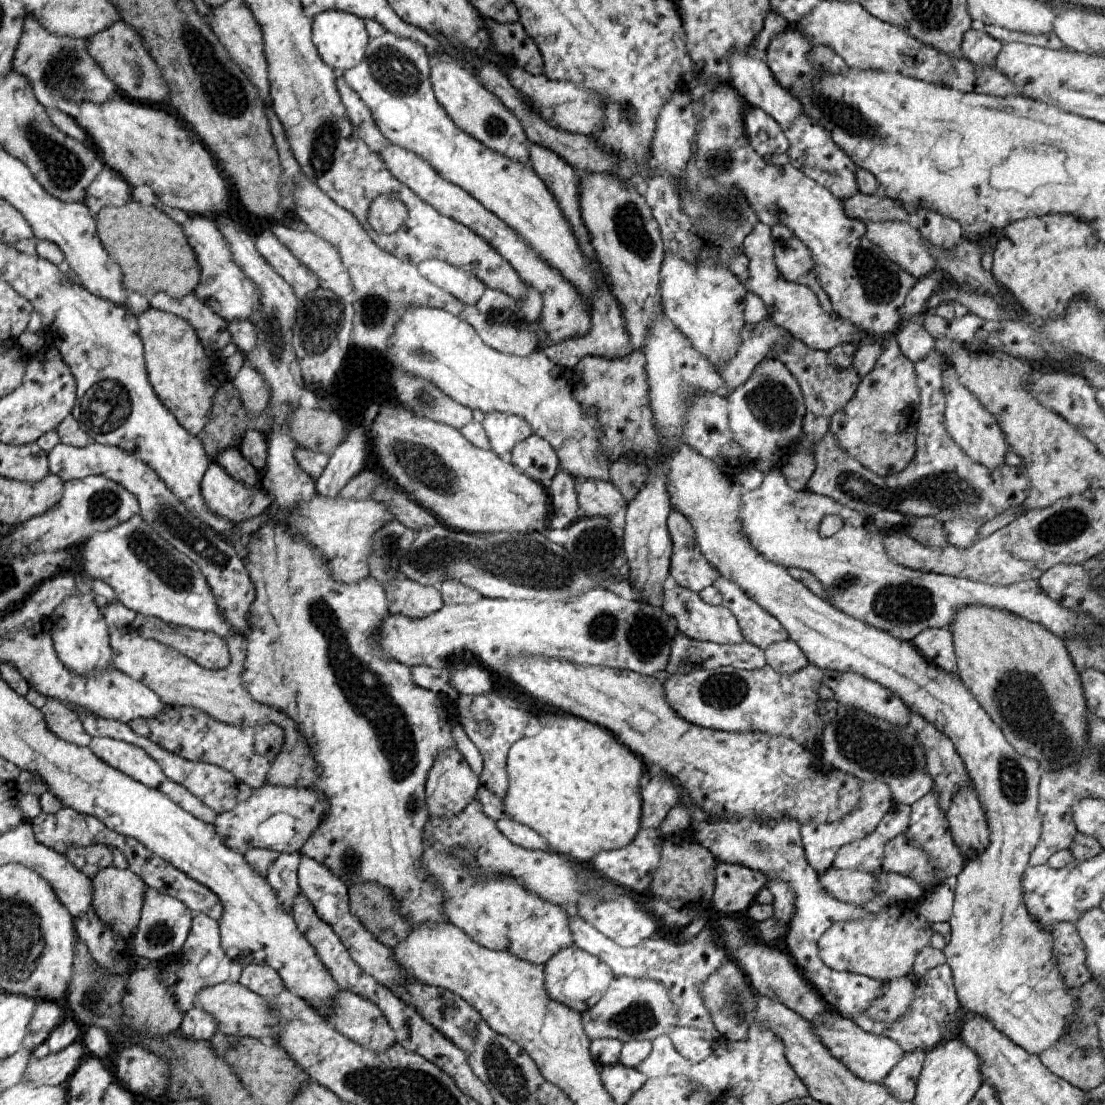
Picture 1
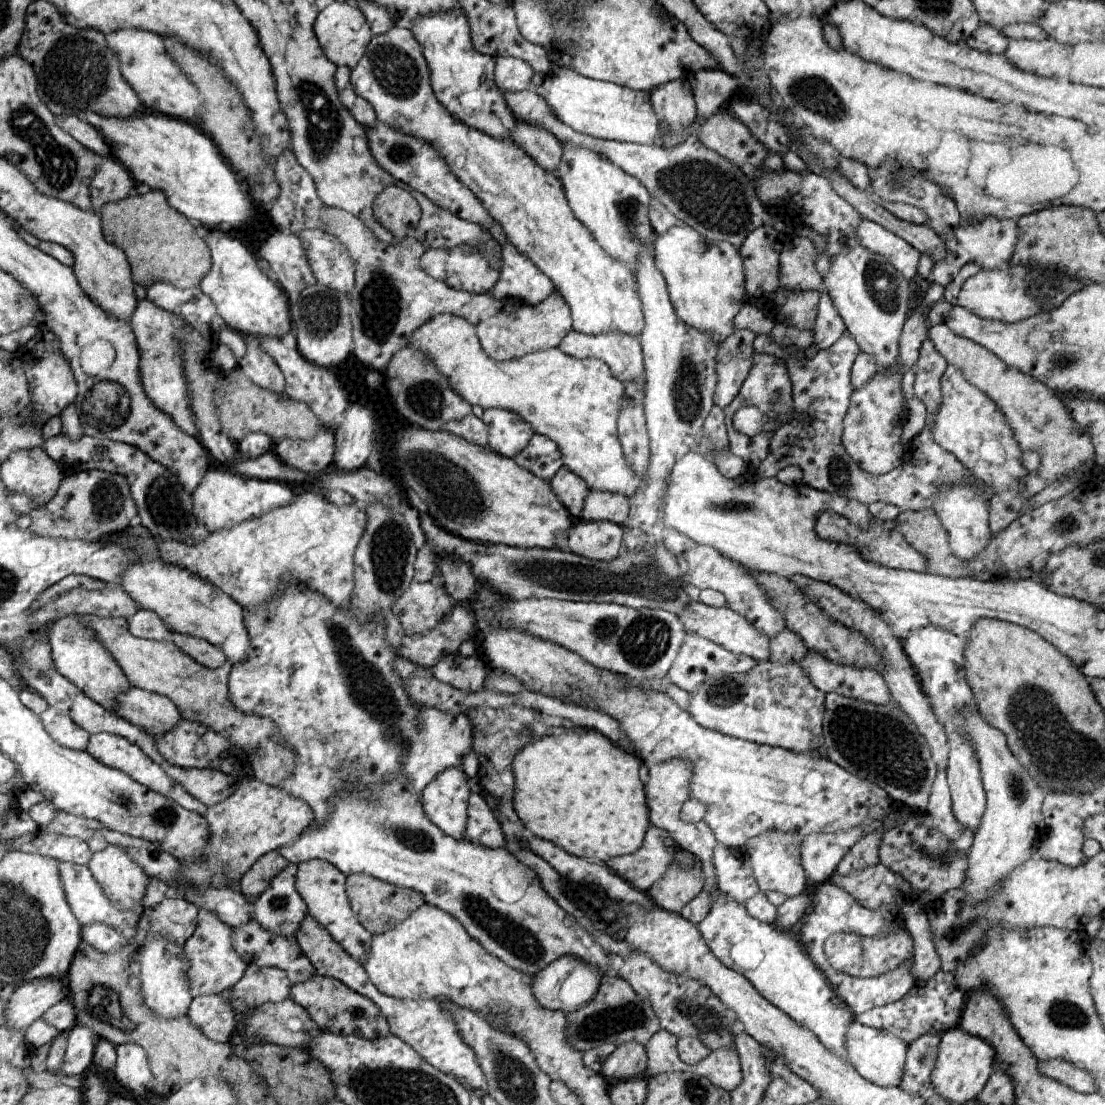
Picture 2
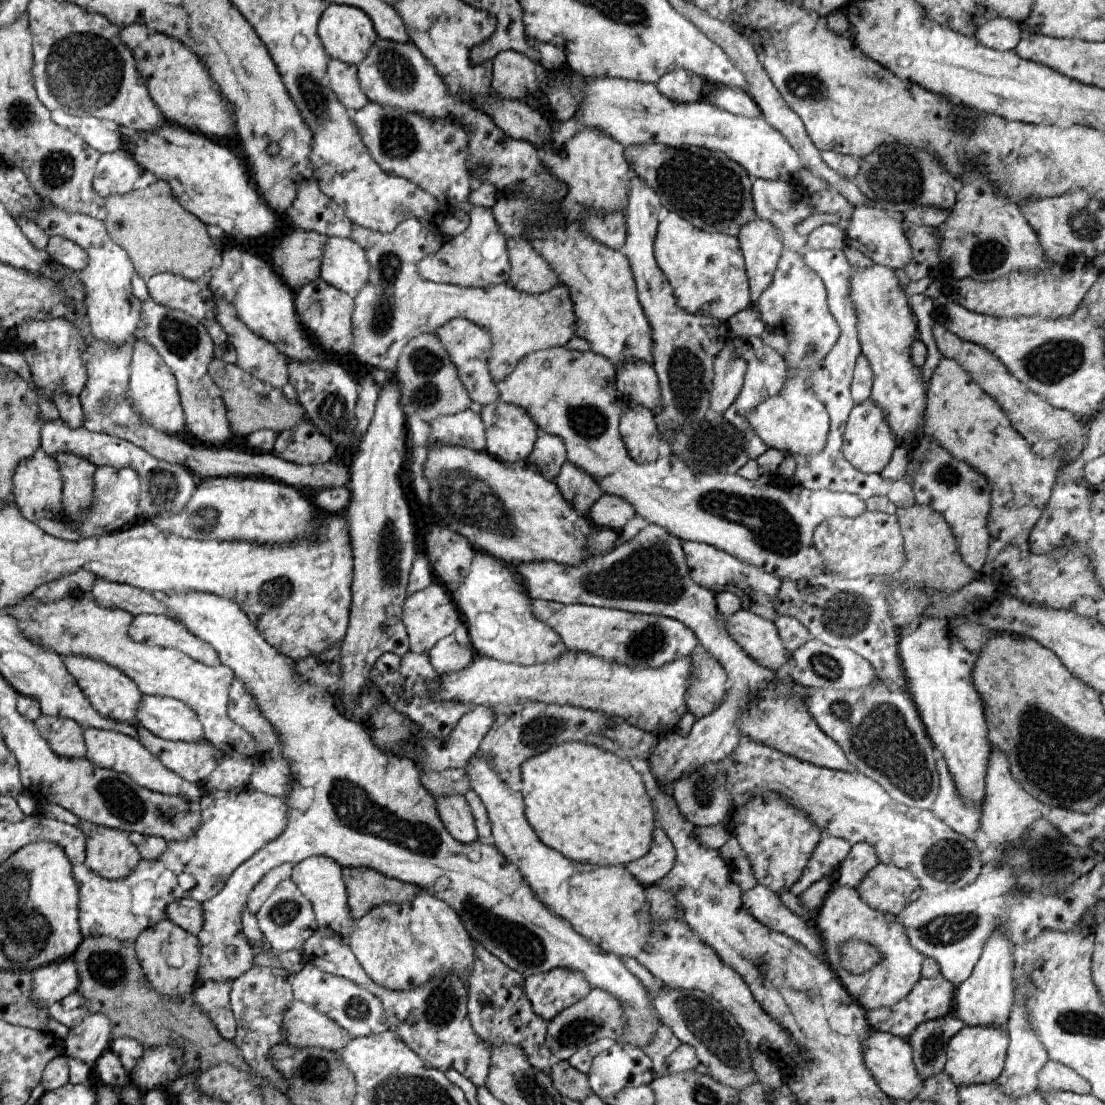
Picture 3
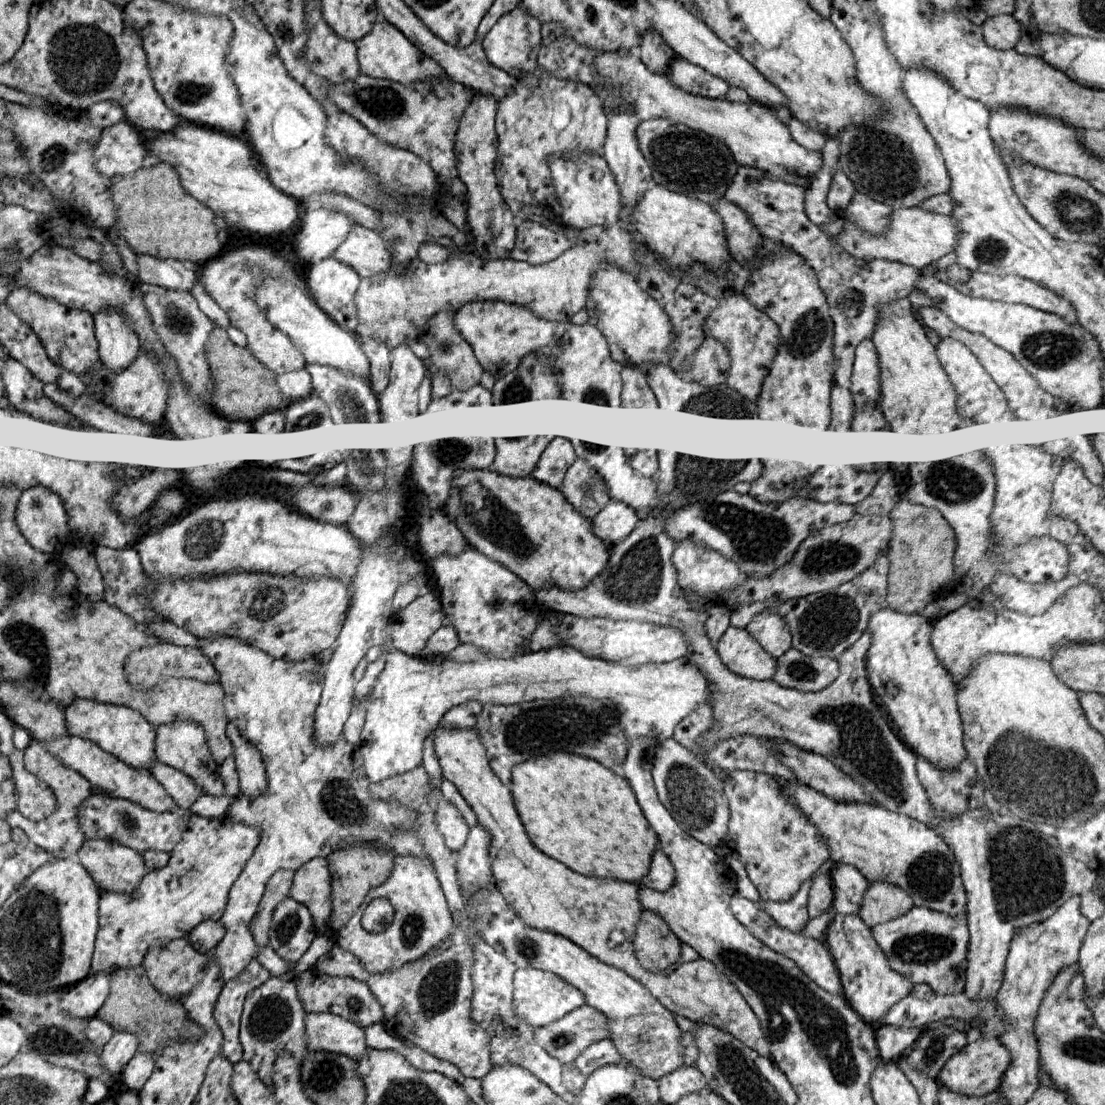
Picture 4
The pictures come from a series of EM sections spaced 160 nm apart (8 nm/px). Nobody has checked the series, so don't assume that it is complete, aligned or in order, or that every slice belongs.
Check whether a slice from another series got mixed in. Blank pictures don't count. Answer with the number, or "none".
none

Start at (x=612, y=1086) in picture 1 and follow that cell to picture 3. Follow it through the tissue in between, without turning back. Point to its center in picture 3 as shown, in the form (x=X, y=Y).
(x=628, y=1101)

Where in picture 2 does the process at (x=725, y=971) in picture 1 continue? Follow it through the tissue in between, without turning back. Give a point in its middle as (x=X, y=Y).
(x=755, y=1077)

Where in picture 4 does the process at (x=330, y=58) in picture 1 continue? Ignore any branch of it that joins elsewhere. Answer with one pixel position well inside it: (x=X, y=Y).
(x=350, y=9)

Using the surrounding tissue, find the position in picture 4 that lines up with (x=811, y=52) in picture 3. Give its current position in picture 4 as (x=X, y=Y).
(x=794, y=40)

